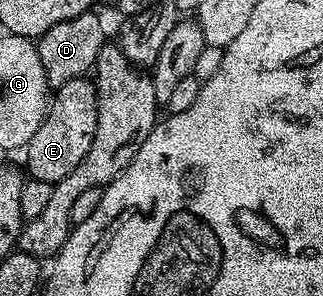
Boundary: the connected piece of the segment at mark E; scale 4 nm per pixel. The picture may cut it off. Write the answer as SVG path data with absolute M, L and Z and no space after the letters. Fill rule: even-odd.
M91 70L75 74L69 82L52 91L47 116L33 138L29 138L23 156L30 179L54 186L69 174L69 170L73 170L73 166L77 166L77 162L81 162L81 158L85 158L85 150L89 150L89 142L93 142L95 133L98 93L99 76Z

